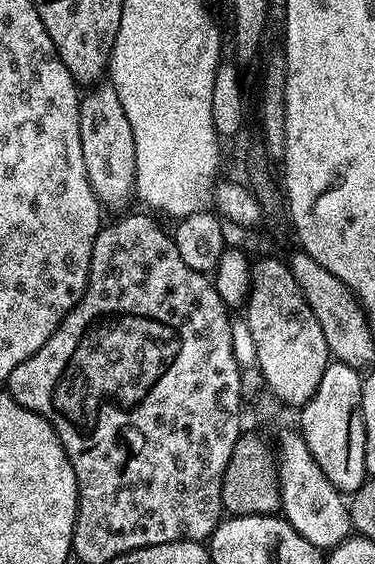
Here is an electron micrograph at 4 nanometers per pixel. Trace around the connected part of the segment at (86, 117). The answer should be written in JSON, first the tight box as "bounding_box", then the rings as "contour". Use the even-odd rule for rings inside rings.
{"bounding_box":[79,81,135,213],"contour":[[[103,81],[92,86],[91,91],[79,101],[79,128],[81,129],[81,153],[85,157],[85,173],[89,177],[89,185],[100,204],[115,213],[123,213],[133,203],[135,194],[135,146],[133,145],[133,129],[129,125],[129,117],[125,117],[125,109],[121,109],[121,97],[117,97],[117,89],[110,82]]]}

